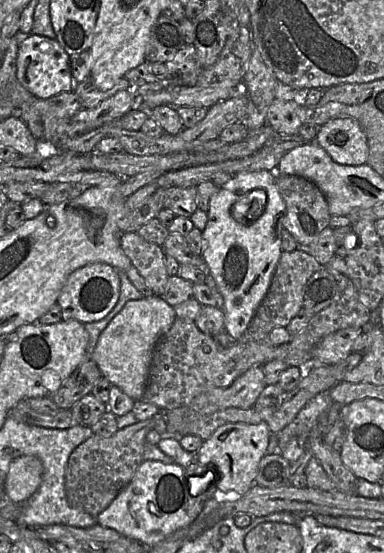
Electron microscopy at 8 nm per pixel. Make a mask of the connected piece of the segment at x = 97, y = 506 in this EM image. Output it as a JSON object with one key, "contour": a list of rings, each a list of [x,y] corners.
{"contour":[[[155,419],[138,421],[118,429],[111,436],[92,435],[69,456],[65,471],[65,492],[69,504],[94,518],[105,510],[132,480],[144,460],[146,437],[155,427]]]}

